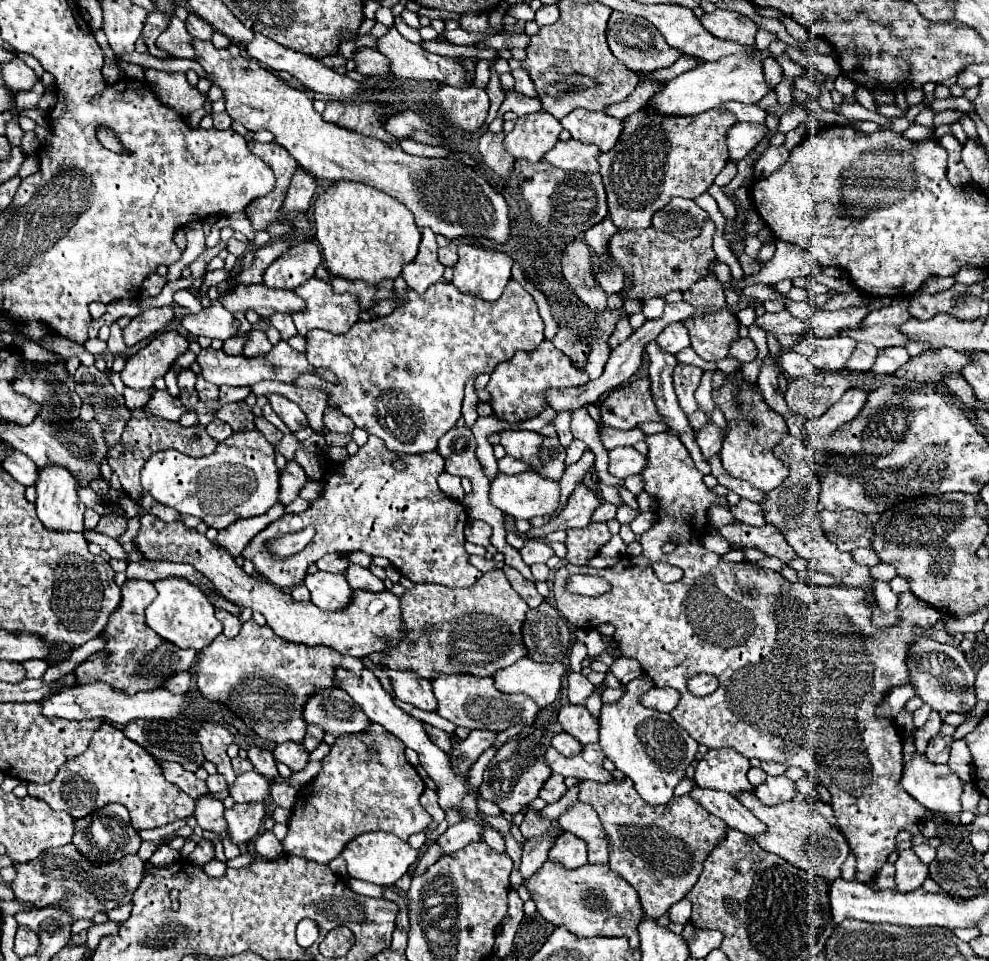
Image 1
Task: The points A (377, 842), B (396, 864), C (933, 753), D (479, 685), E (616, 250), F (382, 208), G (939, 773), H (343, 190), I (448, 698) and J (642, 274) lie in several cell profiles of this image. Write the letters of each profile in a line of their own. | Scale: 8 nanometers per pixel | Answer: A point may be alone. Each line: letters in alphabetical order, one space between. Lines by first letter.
A B
C
D I
E J
F H
G

